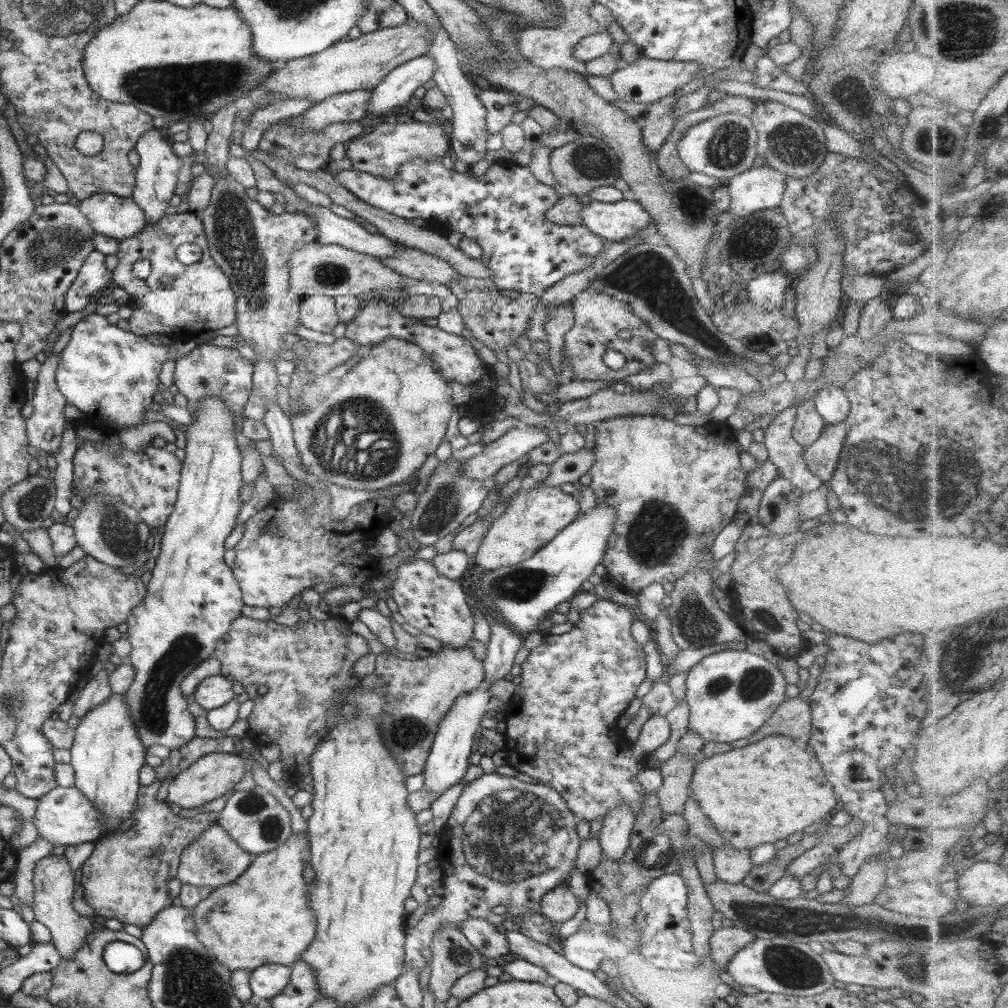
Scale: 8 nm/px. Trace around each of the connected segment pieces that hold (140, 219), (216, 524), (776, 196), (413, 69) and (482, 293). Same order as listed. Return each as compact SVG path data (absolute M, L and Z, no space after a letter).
M100 192L82 200L78 208L88 218L96 234L106 235L119 242L142 233L148 226L144 211L131 197Z
M218 395L204 397L191 415L193 421L185 431L187 443L179 493L174 510L162 530L161 553L158 559L153 560L152 578L147 585L144 602L133 608L126 620L132 648L128 662L135 666L136 675L124 702L128 704L130 718L145 751L153 745L178 749L196 737L194 717L190 714L186 697L182 695L182 683L201 662L213 656L216 641L230 630L232 621L242 615L245 605L232 568L223 559L226 537L234 528L242 506L239 499L243 488L242 455L236 441L239 427L234 422L233 412Z
M752 167L725 181L730 194L730 214L736 218L779 207L787 184L783 172L772 167Z
M430 55L413 58L397 66L378 86L375 86L367 111L378 116L394 106L402 106L414 94L416 88L432 80L436 61Z
M460 276L458 281L452 281L452 283L450 283L450 290L458 297L460 302L456 309L463 318L465 328L470 330L474 338L484 344L486 348L494 351L495 354L498 353L498 351L504 351L506 347L516 346L516 341L518 341L519 338L526 337L531 316L540 304L541 299L540 294L521 293L515 290L498 288L492 279L476 279L462 276Z

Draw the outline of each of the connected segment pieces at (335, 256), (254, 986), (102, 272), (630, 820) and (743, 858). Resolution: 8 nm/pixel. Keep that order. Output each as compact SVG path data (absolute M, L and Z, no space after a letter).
M314 243L294 251L290 257L291 292L303 297L324 294L337 297L347 295L355 298L360 294L373 294L379 290L395 290L404 287L404 277L386 268L378 258L356 253L337 245Z
M266 964L251 971L249 980L254 999L271 1000L282 993L292 979L292 967L282 964Z
M94 251L84 262L76 281L66 293L67 312L80 312L92 297L100 295L102 288L113 287L113 272L107 270L106 255Z
M621 802L619 806L610 808L603 820L599 835L601 852L610 860L620 860L629 847L636 816Z
M727 843L714 849L713 865L717 878L730 884L742 883L754 868L750 849L736 849Z

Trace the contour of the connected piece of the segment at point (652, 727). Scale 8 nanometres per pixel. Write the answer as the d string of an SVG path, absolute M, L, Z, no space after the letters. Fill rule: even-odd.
M652 716L642 726L638 742L632 745L631 754L634 758L643 758L644 754L653 753L663 746L671 735L671 725L664 716Z

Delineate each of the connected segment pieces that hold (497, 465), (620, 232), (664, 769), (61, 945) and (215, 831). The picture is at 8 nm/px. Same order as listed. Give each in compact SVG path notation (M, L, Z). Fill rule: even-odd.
M528 425L522 429L512 428L488 444L481 454L466 460L461 468L462 476L470 480L489 480L503 466L518 460L549 440L549 431L544 427Z
M626 199L614 203L594 201L584 206L580 217L583 226L610 244L640 235L651 220L640 203Z
M676 754L659 768L663 776L662 787L656 794L664 814L680 814L689 799L691 780L695 771L690 756Z
M64 854L48 855L40 860L34 869L33 883L35 886L33 906L35 920L48 927L51 932L52 944L57 948L61 960L68 960L76 954L76 950L80 948L86 935L96 929L92 927L92 918L82 916L73 909L74 872Z
M210 824L195 838L180 855L178 880L190 886L209 886L216 889L234 882L252 864L256 855L246 852L236 841L224 832L220 824Z

